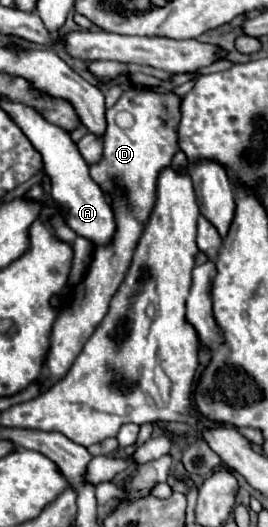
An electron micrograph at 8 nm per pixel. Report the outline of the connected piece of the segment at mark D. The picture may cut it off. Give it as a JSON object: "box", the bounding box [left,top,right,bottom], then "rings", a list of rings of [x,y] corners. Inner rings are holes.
{"box":[44,88,180,390],"rings":[[[130,88],[120,96],[120,100],[112,108],[106,110],[104,154],[98,164],[90,166],[90,176],[102,188],[104,194],[112,196],[116,232],[112,236],[112,242],[98,246],[94,250],[92,264],[84,280],[74,288],[68,310],[64,308],[58,320],[54,322],[52,336],[50,336],[50,352],[46,356],[48,380],[44,384],[44,390],[48,390],[54,382],[58,382],[68,372],[76,356],[82,352],[82,346],[88,342],[90,334],[94,334],[96,326],[108,312],[110,298],[114,296],[120,282],[124,280],[136,242],[152,212],[152,206],[156,200],[158,172],[166,168],[172,162],[174,154],[178,152],[178,124],[180,124],[180,98],[174,94],[154,94],[154,92],[144,92],[142,88]],[[122,112],[128,112],[134,118],[130,126],[118,124],[118,116]],[[114,178],[122,178],[122,182],[126,182],[126,190],[130,190],[130,198],[126,198],[126,202],[130,202],[130,206],[114,198],[114,188],[112,188]]]}

